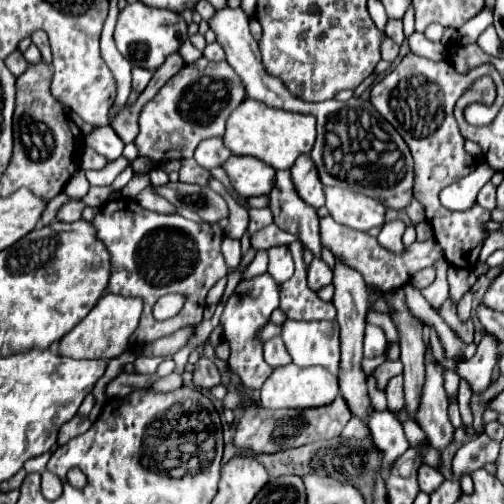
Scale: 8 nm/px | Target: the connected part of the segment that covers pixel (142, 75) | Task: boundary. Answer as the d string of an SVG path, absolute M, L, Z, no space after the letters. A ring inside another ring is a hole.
M134 66L134 68L132 68L132 90L134 90L134 92L142 92L142 90L148 86L148 78L150 78L148 70Z

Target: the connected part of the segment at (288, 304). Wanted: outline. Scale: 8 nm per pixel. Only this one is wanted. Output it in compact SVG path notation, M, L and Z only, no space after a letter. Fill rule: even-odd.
M288 244L292 252L296 272L280 286L280 310L290 320L335 320L336 309L332 302L322 302L314 290L306 284L306 266L302 262L302 244Z

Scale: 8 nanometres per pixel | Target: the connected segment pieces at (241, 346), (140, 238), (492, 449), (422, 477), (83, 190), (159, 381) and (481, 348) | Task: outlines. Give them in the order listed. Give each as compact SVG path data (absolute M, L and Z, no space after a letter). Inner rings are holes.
M262 274L254 280L242 280L236 286L236 292L228 300L222 320L220 320L224 326L224 338L230 342L228 364L240 376L242 384L248 386L250 390L258 390L272 372L272 368L266 364L266 360L262 356L262 344L256 342L254 336L256 336L258 328L268 324L268 318L276 308L278 308L278 286L268 274ZM238 294L246 294L246 296L238 296Z
M116 198L100 206L92 226L96 228L96 238L106 246L110 254L110 282L104 294L140 298L144 302L138 328L134 330L130 342L148 344L162 336L174 334L184 326L202 322L208 290L228 272L220 252L220 242L224 238L220 226L216 226L214 234L214 226L208 222L196 224L182 218L180 214L156 214L130 198ZM164 294L184 294L186 302L180 314L158 322L152 318L152 306Z
M478 434L474 440L464 444L456 456L454 456L454 476L460 478L460 474L470 474L478 468L482 468L488 462L496 462L500 452L500 442L490 440L486 434Z
M422 464L422 466L420 466L420 470L418 470L418 484L420 484L420 490L422 490L422 492L430 494L430 492L434 492L442 482L444 482L444 476L442 476L436 468L432 468L432 466L428 466L428 464Z
M80 170L80 172L76 172L72 178L70 178L70 182L64 186L64 192L70 196L70 198L84 198L86 194L88 194L88 180L86 180L86 176L84 176L84 172Z
M172 372L166 378L156 378L156 386L150 386L150 390L154 392L170 392L174 388L180 388L182 384L182 376L178 372Z
M486 332L478 344L476 354L470 360L458 364L458 370L456 370L458 376L466 378L474 392L482 392L488 388L492 380L492 370L498 362L498 346L500 346L498 338Z

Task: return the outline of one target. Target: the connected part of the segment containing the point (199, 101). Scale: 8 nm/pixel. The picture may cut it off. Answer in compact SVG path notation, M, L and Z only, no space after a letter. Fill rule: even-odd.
M204 56L186 64L172 76L160 92L148 102L140 114L140 134L134 144L140 158L148 158L154 166L168 160L188 160L194 156L196 146L214 136L222 136L228 116L244 102L246 90L228 62L212 62Z

